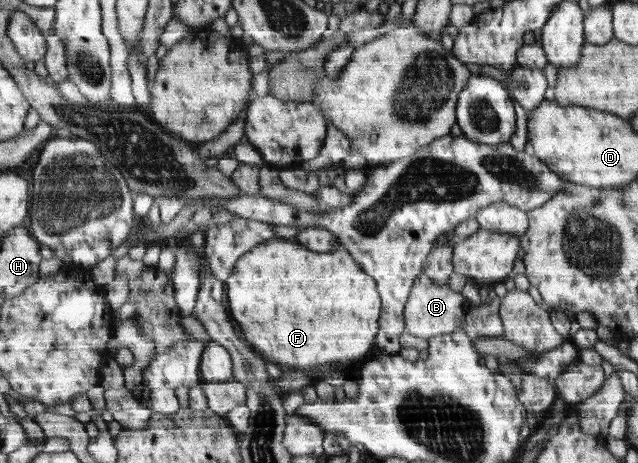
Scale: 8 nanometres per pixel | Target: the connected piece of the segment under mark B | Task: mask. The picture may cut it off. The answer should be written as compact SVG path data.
M423 273L417 277L404 310L406 329L416 339L423 338L431 342L437 336L463 329L464 316L470 307L467 299L461 293L451 291L448 283L435 284L427 274Z

